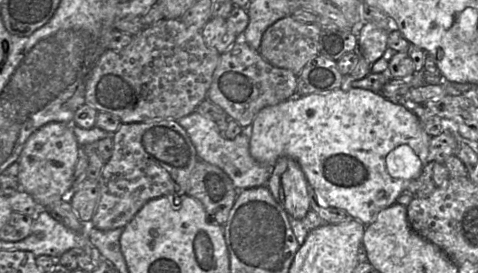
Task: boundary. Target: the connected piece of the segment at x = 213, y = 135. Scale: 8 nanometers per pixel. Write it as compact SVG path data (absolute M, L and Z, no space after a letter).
M196 111L179 118L177 121L189 135L199 159L222 169L231 178L237 189L266 186L273 166L262 164L251 156L249 151L250 135L252 132L251 124L247 127L242 127L242 132L234 139L227 139L224 137L224 133L220 132L214 120Z

